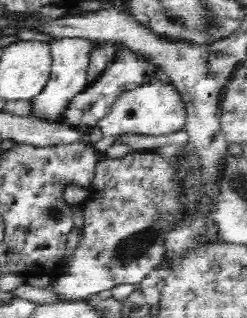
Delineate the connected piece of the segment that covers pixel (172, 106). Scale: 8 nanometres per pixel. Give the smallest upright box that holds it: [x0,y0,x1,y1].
[92,73,187,155]

